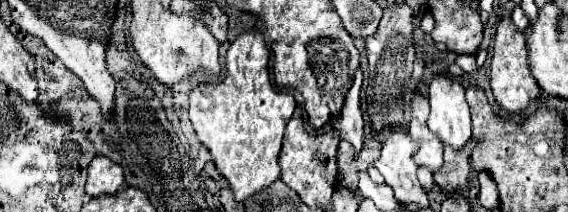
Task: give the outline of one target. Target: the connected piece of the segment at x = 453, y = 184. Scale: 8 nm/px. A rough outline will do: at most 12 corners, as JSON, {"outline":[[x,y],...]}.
{"outline":[[445,147],[445,163],[433,177],[441,189],[455,193],[469,183],[469,155]]}

